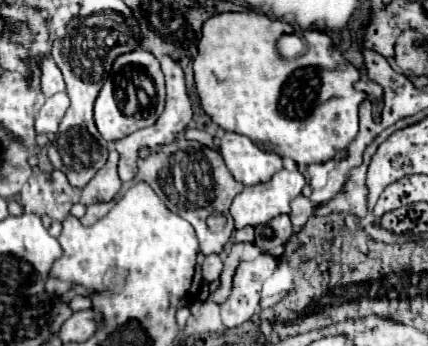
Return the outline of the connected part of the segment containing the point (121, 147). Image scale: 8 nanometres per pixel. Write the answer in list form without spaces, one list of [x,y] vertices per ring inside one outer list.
[[[162,56],[160,58],[160,64],[162,64],[162,72],[166,76],[166,108],[162,112],[162,116],[156,120],[154,126],[148,126],[148,128],[142,128],[122,140],[116,140],[114,146],[116,146],[116,152],[120,154],[120,164],[118,164],[118,174],[120,174],[120,180],[132,180],[136,176],[136,172],[132,172],[132,158],[136,156],[138,148],[142,144],[150,144],[150,146],[158,146],[158,144],[172,144],[178,134],[182,134],[190,120],[192,120],[192,106],[190,106],[190,98],[186,94],[186,86],[184,86],[184,72],[182,68],[170,58],[170,56]]]

